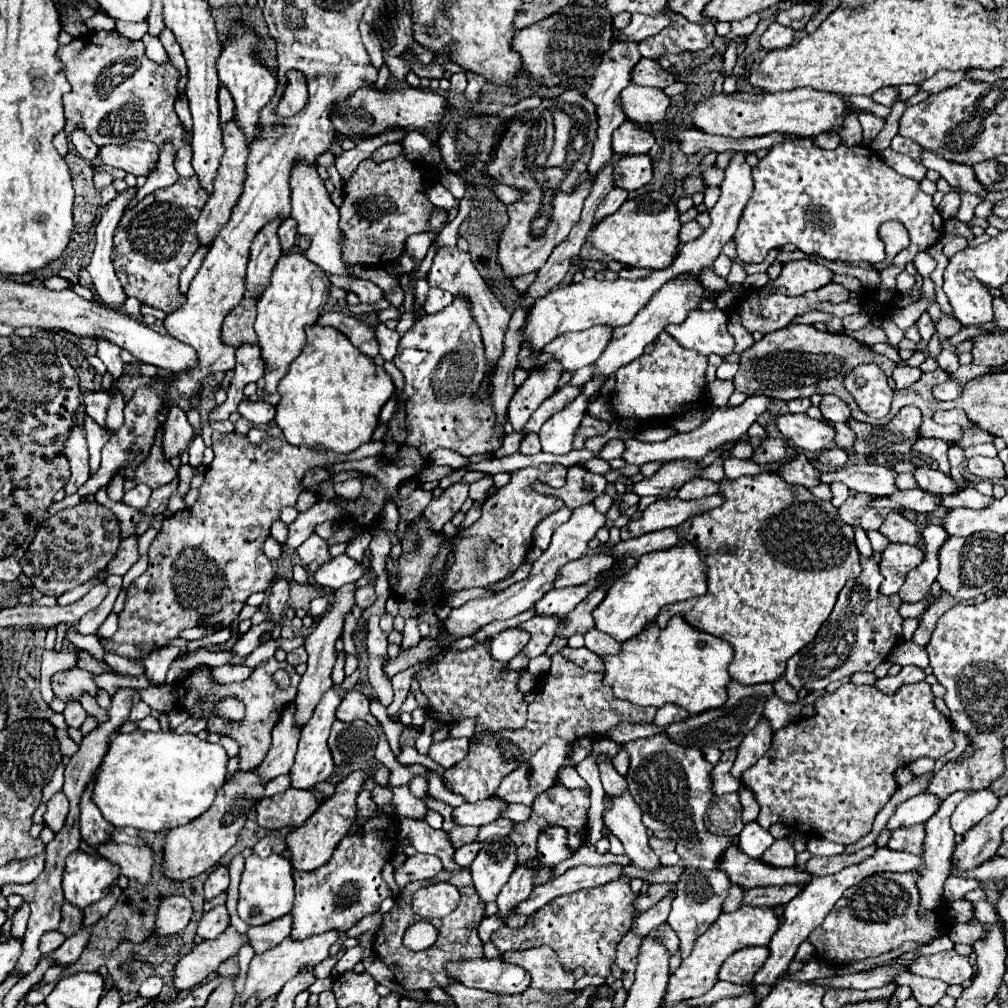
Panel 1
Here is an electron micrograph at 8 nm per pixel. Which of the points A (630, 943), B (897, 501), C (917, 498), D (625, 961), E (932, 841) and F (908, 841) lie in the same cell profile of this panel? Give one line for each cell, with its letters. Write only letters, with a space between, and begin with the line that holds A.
A D
B C
E
F

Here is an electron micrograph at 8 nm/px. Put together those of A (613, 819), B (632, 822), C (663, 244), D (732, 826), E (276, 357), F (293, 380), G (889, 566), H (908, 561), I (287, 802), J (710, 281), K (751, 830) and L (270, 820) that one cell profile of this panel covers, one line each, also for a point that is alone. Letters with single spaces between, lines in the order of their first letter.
A B
C
D
E
F
G H
I L
J
K

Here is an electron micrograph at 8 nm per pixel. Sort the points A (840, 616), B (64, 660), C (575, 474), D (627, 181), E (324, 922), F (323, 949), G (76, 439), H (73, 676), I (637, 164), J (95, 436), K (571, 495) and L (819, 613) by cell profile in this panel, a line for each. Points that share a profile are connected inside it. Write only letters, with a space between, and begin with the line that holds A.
A
B
C K
D I
E
F
G
H
J
L

